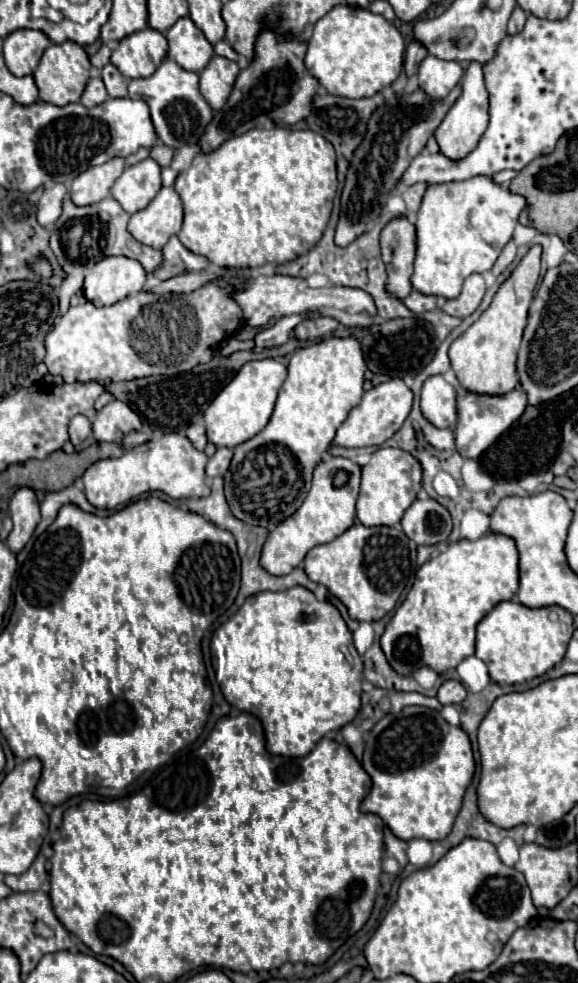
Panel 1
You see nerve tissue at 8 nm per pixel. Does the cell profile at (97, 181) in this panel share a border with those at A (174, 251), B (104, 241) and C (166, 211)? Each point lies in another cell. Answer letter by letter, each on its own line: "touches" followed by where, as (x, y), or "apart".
A: apart
B: touches (86, 204)
C: apart

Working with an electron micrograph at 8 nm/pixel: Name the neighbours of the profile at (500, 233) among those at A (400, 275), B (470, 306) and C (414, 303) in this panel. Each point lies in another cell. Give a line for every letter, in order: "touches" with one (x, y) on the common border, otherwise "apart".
A: touches (414, 254)
B: touches (463, 281)
C: touches (426, 293)

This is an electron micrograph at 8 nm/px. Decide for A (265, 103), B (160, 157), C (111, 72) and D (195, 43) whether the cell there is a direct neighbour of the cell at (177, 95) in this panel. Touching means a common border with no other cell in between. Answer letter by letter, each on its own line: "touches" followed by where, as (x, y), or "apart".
A: touches (205, 127)
B: touches (166, 144)
C: touches (127, 88)
D: touches (180, 65)

